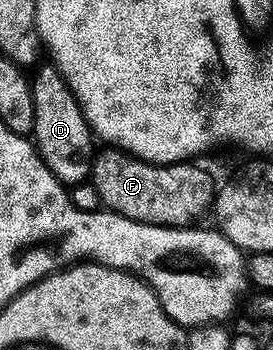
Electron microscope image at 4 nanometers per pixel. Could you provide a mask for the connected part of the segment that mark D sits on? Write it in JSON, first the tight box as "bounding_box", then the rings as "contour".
{"bounding_box":[31,64,97,188],"contour":[[[43,64],[34,75],[31,91],[37,108],[37,124],[33,141],[39,155],[45,160],[49,172],[68,188],[82,186],[91,177],[91,163],[97,153],[97,142],[91,126],[85,120],[81,104],[73,96],[63,74],[54,65]]]}

